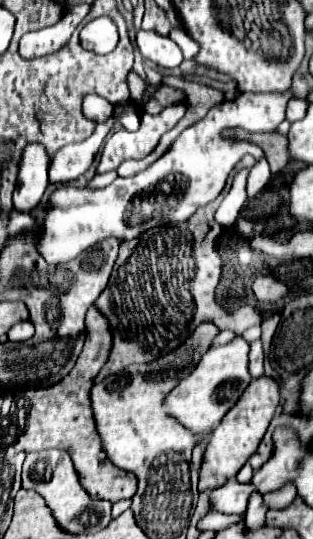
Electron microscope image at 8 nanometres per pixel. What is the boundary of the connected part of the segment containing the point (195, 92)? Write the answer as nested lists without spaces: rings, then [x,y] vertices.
[[[166,76],[166,78],[162,78],[162,82],[166,82],[166,86],[172,86],[172,88],[182,88],[186,92],[186,108],[188,108],[186,116],[178,122],[178,126],[168,132],[168,134],[172,134],[172,136],[168,136],[168,140],[176,138],[174,132],[182,132],[188,126],[196,124],[198,120],[202,120],[212,106],[216,106],[224,100],[224,94],[220,90],[214,90],[214,88],[198,84],[198,82],[180,80],[176,76]]]

